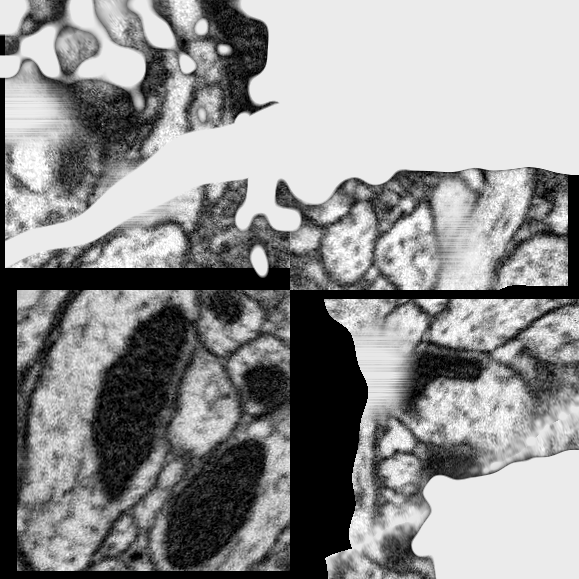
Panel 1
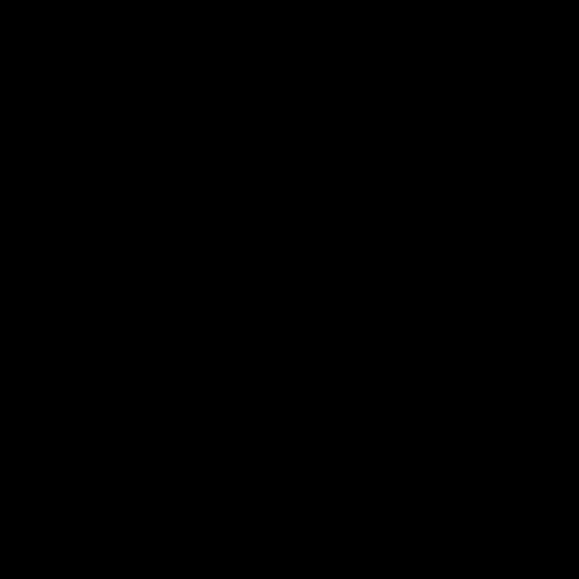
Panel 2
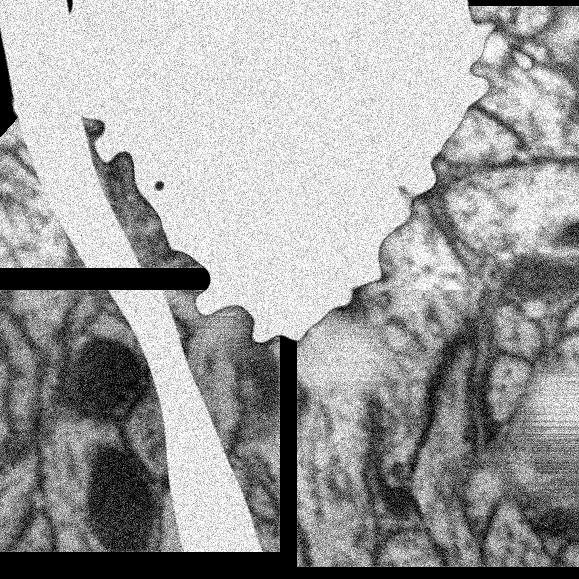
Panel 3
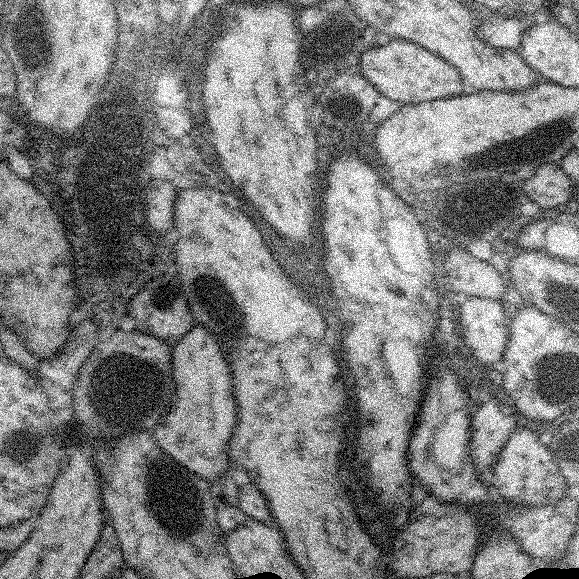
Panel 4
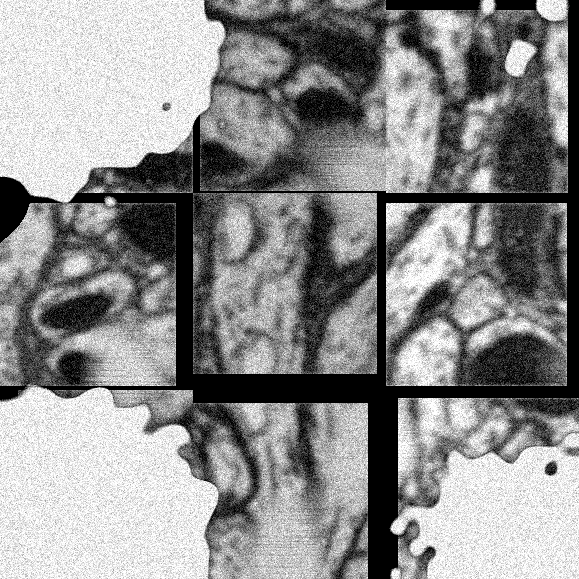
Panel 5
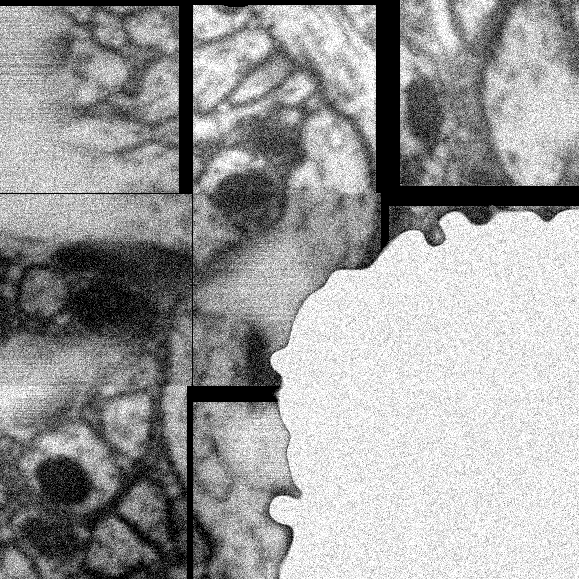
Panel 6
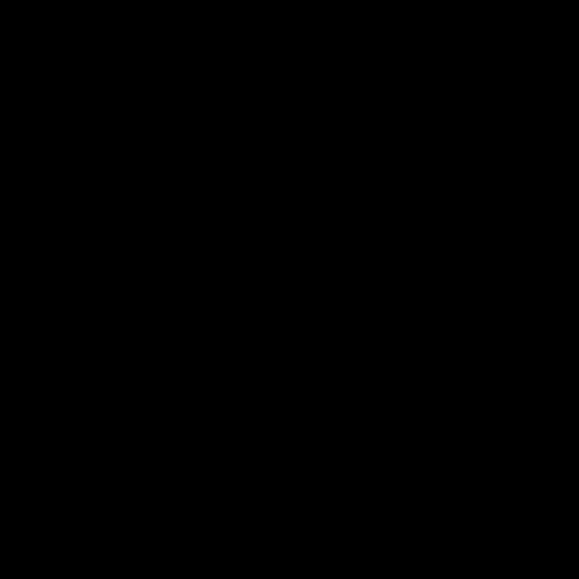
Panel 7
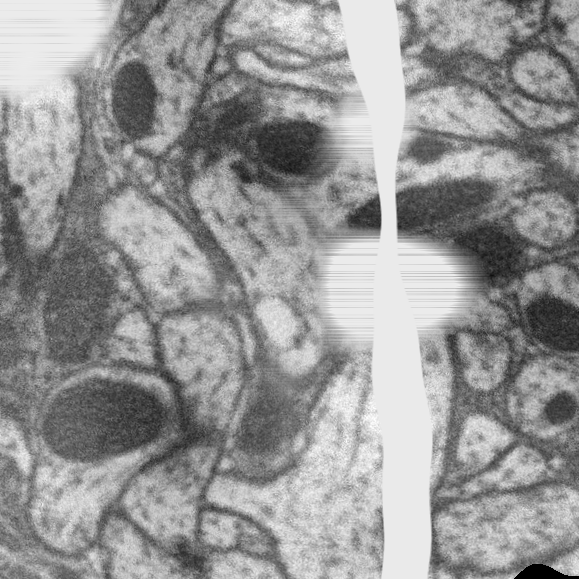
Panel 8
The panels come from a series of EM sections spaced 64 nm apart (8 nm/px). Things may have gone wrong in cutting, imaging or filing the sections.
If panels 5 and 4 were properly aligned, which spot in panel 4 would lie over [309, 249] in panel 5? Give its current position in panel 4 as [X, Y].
[338, 258]

